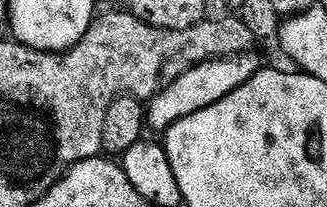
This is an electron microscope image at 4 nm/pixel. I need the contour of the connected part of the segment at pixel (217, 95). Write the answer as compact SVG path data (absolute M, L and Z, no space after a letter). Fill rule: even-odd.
M255 52L234 55L226 59L213 59L210 62L188 70L176 82L163 86L152 100L149 100L146 109L147 126L162 133L182 117L192 116L212 104L216 104L222 97L228 96L236 88L240 88L250 77L262 69L262 63Z

